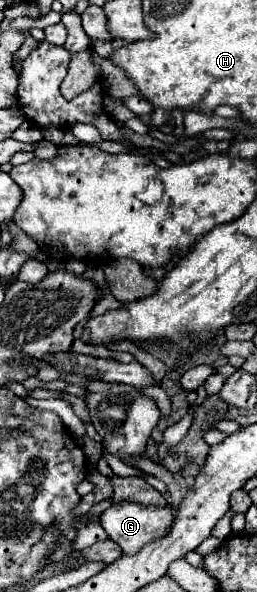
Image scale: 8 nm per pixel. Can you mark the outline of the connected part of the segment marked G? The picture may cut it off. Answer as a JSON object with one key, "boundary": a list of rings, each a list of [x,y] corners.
{"boundary":[[[121,503],[101,513],[101,527],[127,553],[137,555],[141,547],[165,537],[171,531],[173,513],[169,507],[141,507]]]}

